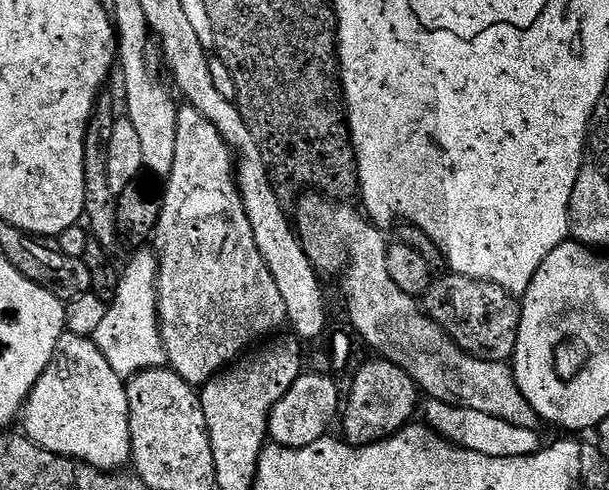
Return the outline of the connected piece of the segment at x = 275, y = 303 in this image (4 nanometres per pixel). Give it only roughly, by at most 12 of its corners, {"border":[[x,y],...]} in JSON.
{"border":[[178,108],[152,236],[166,362],[205,385],[286,323],[236,156]]}

